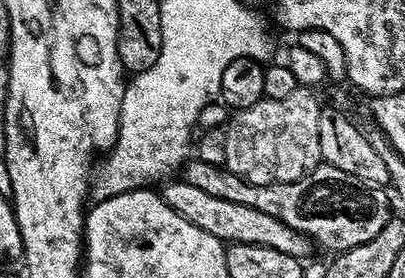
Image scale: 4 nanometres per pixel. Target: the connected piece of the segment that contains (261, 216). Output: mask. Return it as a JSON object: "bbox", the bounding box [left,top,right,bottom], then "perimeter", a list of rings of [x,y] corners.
{"bbox":[161,179,312,259],"perimeter":[[[171,179],[162,186],[161,196],[181,219],[189,219],[193,227],[201,227],[201,231],[209,231],[218,241],[227,245],[256,245],[257,247],[273,247],[273,251],[281,251],[281,255],[307,259],[311,256],[312,238],[306,233],[297,231],[281,219],[269,215],[265,211],[257,211],[257,207],[249,207],[245,203],[229,203],[229,199],[217,199],[217,195],[208,195],[205,191],[193,187],[193,183],[182,179]]]}

